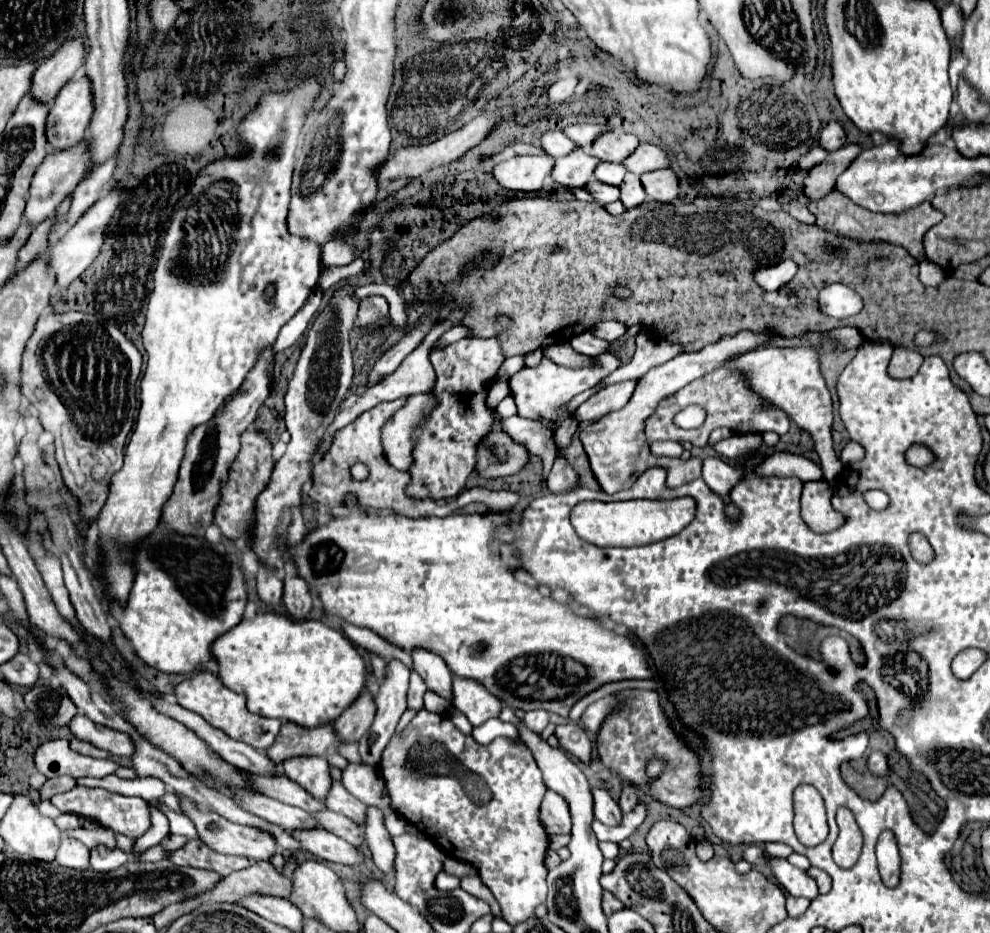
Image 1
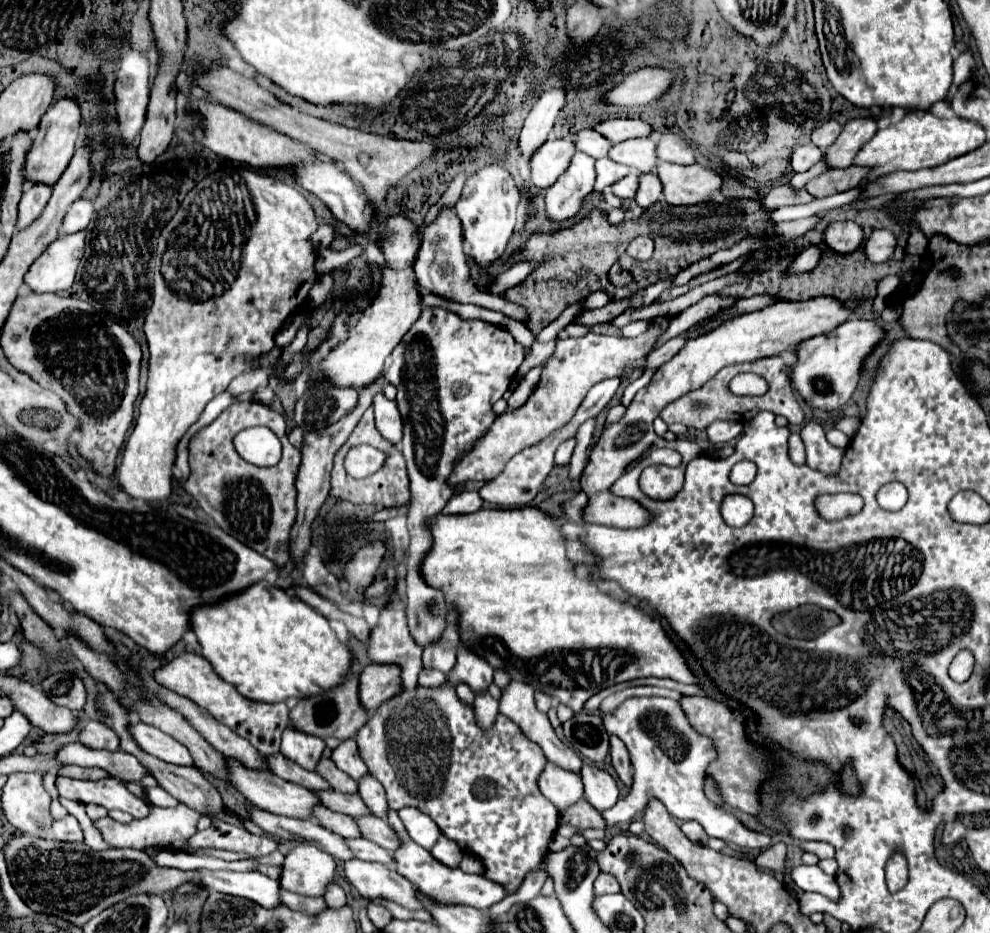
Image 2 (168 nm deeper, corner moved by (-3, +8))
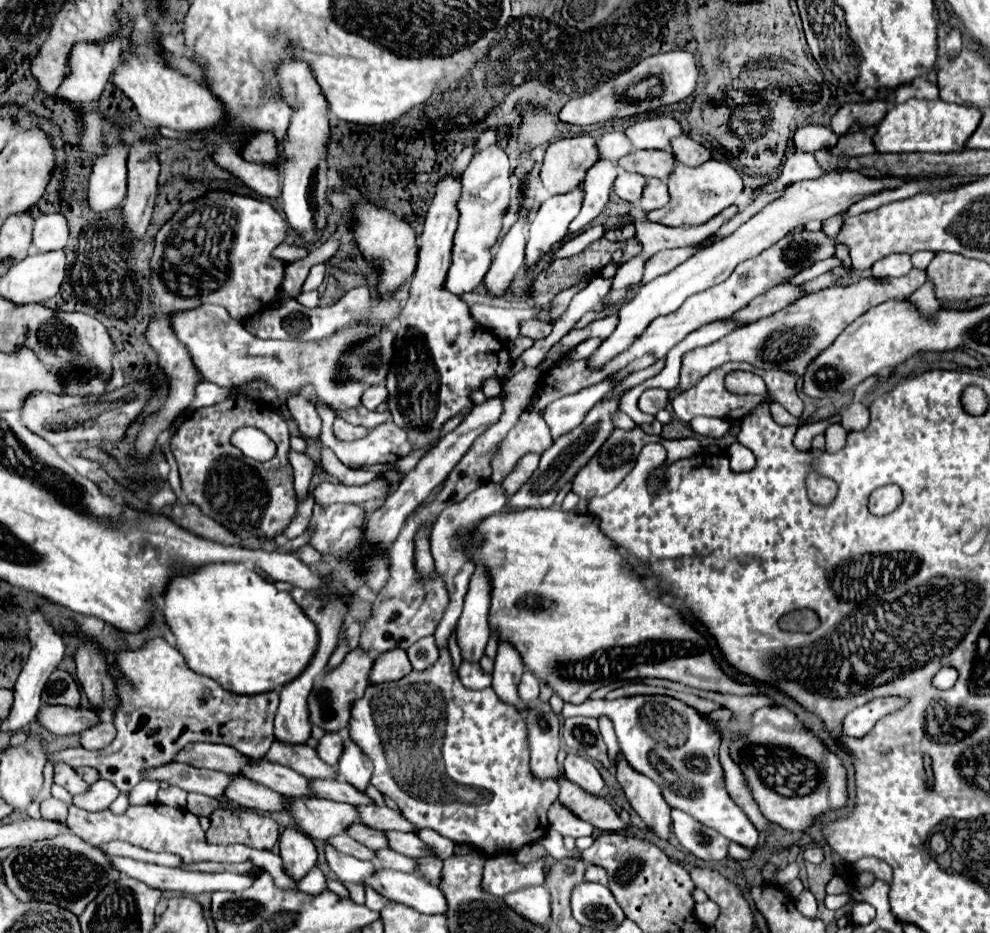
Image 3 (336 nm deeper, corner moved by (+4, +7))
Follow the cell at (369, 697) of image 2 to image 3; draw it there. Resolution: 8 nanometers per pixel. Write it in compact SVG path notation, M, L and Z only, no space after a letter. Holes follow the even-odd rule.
M394 649L386 651L374 661L374 667L370 671L370 681L372 683L382 683L382 681L396 681L412 671L412 663L406 655L404 649Z

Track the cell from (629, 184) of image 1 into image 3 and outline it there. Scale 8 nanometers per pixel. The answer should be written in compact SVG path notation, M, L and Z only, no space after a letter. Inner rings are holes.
M648 179L648 187L644 189L644 195L640 199L640 207L644 211L660 209L668 203L668 185L660 179Z

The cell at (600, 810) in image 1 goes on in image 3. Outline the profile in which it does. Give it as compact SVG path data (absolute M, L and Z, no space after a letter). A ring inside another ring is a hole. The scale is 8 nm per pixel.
M568 753L562 767L564 767L564 775L570 781L578 783L588 793L600 795L600 791L604 789L604 781L602 781L602 777L600 777L600 773L598 773L598 769L594 767L592 761L588 761L588 759L580 757L580 755Z

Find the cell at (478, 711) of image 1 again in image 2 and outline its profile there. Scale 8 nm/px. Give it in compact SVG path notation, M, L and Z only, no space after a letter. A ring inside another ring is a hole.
M459 646L455 670L447 674L447 682L451 686L467 684L473 690L473 694L479 694L479 692L485 692L493 682L493 668L471 650L465 650L463 646Z

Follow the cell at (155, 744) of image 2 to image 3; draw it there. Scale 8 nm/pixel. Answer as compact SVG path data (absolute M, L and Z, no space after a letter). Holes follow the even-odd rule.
M192 743L178 753L176 761L188 763L198 769L222 771L226 775L242 773L242 769L246 765L258 763L258 761L242 755L240 751L236 751L230 745L212 745L212 743Z

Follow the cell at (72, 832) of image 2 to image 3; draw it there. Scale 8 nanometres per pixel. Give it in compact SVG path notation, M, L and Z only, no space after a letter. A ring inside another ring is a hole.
M48 797L40 803L40 811L42 811L42 817L46 819L56 819L56 821L66 821L66 815L68 815L68 805L64 801L58 801L54 797Z

